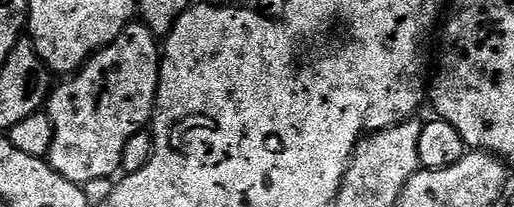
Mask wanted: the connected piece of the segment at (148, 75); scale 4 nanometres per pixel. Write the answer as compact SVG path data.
M132 22L127 25L124 32L121 33L117 40L107 45L99 52L95 53L78 72L74 73L63 85L56 87L52 91L46 105L45 111L47 117L53 122L53 146L51 147L51 155L49 163L53 170L57 170L57 174L61 174L61 178L69 178L69 182L80 186L93 182L97 178L112 178L123 167L123 155L125 154L125 142L129 142L129 138L133 138L133 134L144 131L148 127L149 121L152 119L155 111L155 95L159 93L159 66L161 63L161 44L154 32L142 22Z

